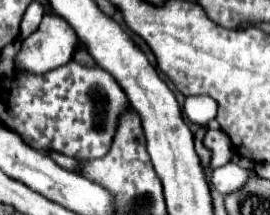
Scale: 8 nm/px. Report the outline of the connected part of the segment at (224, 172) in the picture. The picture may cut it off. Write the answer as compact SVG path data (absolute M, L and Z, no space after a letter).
M232 162L220 166L220 168L216 168L212 172L212 182L214 182L216 190L222 196L226 196L226 194L230 194L234 190L240 190L246 184L246 178L250 178L250 172L242 170L240 166L236 166Z

